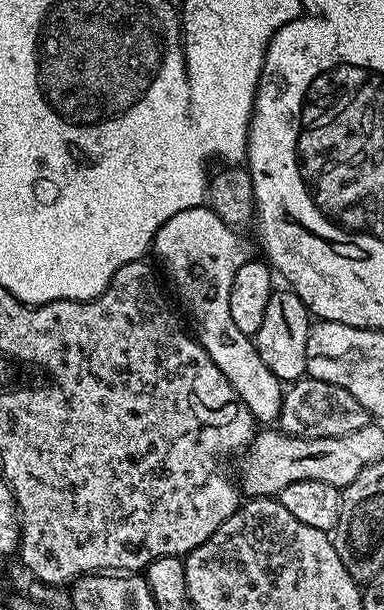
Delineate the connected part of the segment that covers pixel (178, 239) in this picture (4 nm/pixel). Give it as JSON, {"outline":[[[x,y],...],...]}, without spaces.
{"outline":[[[199,207],[180,211],[180,215],[172,215],[172,219],[168,219],[168,223],[164,223],[164,227],[160,227],[160,231],[156,231],[152,253],[153,256],[158,256],[158,261],[162,264],[161,272],[163,274],[166,272],[170,276],[170,281],[174,284],[174,289],[178,292],[178,297],[182,300],[187,315],[194,320],[193,336],[202,344],[204,351],[212,359],[212,363],[216,363],[216,367],[220,367],[220,371],[224,371],[224,379],[228,379],[228,383],[232,383],[232,387],[236,387],[236,395],[240,395],[240,399],[244,399],[248,411],[252,411],[255,422],[270,421],[266,423],[274,423],[277,422],[282,406],[283,382],[279,381],[276,375],[263,370],[262,360],[256,355],[252,355],[251,338],[244,336],[240,327],[236,327],[236,323],[232,323],[232,311],[228,311],[228,299],[232,295],[232,279],[236,279],[236,271],[240,271],[242,264],[248,259],[248,253],[238,237],[241,236],[235,230],[227,227],[215,215],[213,209]]]}

